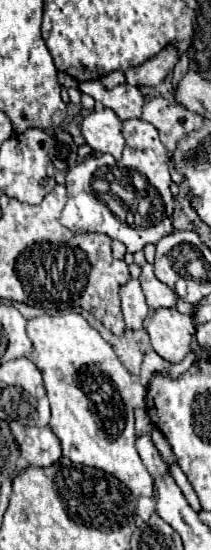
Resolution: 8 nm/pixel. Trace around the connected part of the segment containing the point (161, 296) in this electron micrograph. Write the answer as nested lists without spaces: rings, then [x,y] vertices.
[[[145,264],[143,270],[141,270],[141,288],[143,288],[143,294],[147,298],[147,304],[151,310],[155,308],[173,308],[179,300],[179,296],[173,292],[173,288],[169,288],[167,284],[159,282],[153,274],[153,264]]]

